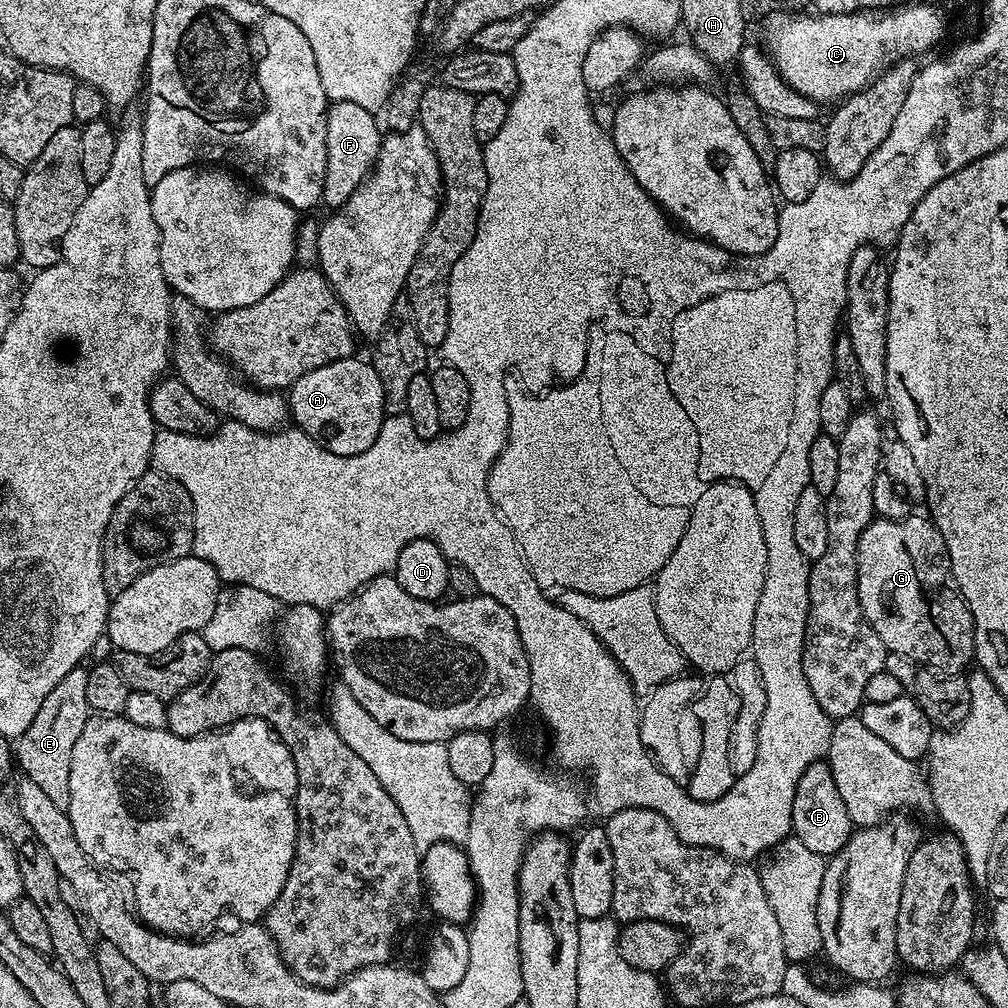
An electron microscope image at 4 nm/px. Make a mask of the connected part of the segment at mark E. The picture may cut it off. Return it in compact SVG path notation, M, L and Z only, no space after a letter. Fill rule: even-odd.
M87 667L70 670L70 674L66 674L66 678L46 694L42 706L38 706L38 714L34 714L34 722L30 722L23 734L14 740L14 760L19 771L24 771L23 775L30 782L35 782L54 806L63 809L67 809L70 802L70 758L74 755L74 742L78 742L90 718L87 681Z

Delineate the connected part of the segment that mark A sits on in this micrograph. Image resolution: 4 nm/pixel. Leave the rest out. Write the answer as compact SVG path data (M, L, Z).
M356 359L318 366L318 370L302 374L302 378L298 378L298 382L294 382L286 392L295 427L339 456L353 456L370 450L378 438L378 430L382 430L386 423L382 381L376 367L367 359Z

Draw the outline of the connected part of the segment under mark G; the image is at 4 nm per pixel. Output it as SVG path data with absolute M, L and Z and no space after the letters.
M910 514L904 520L881 520L874 518L862 538L858 538L856 551L858 566L858 600L866 622L882 638L889 652L910 658L915 664L934 668L945 674L960 674L964 667L974 660L976 651L976 631L972 625L972 615L968 603L954 587L952 563L946 550L946 542L931 519L924 520Z

